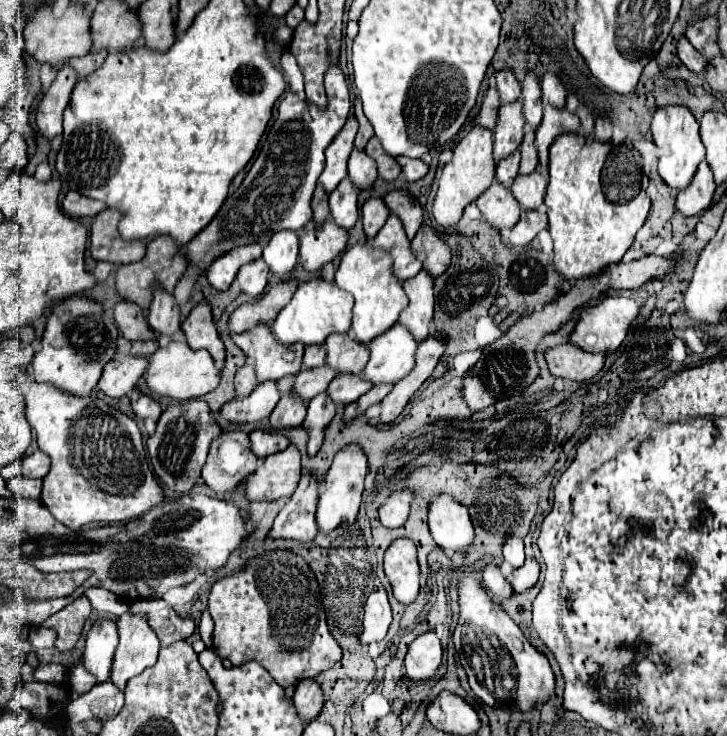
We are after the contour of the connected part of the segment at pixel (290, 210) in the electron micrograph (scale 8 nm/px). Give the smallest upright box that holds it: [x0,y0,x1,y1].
[180,52,348,276]

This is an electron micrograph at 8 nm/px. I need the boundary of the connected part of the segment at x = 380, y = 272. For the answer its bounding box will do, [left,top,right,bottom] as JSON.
[336,244,408,344]

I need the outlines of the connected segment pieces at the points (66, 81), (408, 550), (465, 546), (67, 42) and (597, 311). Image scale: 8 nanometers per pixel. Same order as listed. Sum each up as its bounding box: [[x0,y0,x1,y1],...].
[[36,64,76,140],[384,538,420,604],[428,496,474,554],[24,4,92,68],[570,296,638,352]]

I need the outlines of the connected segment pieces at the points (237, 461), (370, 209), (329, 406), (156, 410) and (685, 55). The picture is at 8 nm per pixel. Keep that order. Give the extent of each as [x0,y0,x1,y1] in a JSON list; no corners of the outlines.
[[202,428,258,496],[362,198,390,240],[302,392,336,456],[130,390,162,422],[678,38,708,74]]

